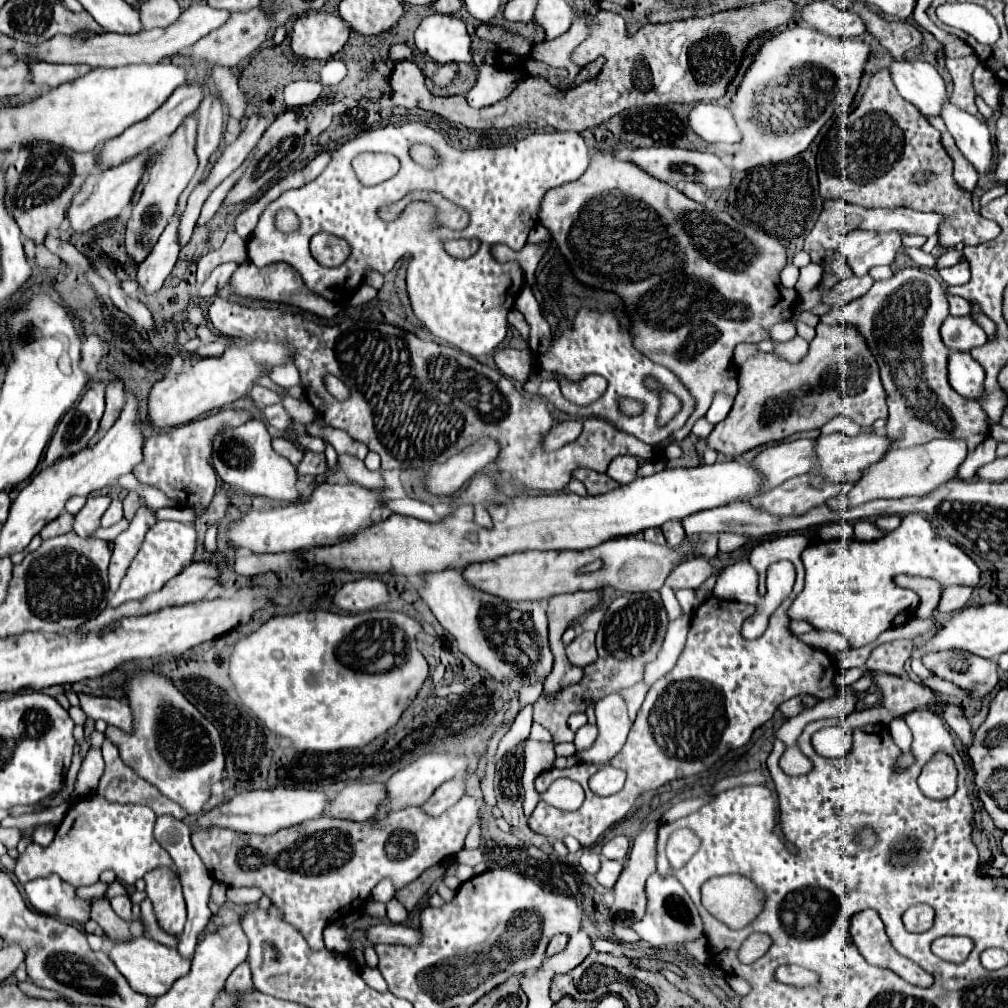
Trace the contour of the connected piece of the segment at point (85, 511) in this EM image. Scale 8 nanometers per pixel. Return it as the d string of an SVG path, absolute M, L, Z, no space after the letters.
M104 495L104 497L90 497L86 501L86 505L82 507L82 511L76 513L74 533L80 535L80 537L84 537L84 539L90 539L92 533L100 527L100 517L108 509L110 501L112 499L108 495Z

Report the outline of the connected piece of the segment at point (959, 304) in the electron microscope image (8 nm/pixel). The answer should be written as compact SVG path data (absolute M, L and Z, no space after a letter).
M948 297L948 305L950 305L950 315L968 315L970 313L970 303L962 297Z

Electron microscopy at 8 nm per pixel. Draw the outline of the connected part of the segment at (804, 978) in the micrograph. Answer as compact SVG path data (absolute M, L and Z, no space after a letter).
M780 965L774 973L778 983L784 985L792 985L792 987L808 987L808 985L816 985L818 977L816 973L812 973L810 969L804 969L800 965Z

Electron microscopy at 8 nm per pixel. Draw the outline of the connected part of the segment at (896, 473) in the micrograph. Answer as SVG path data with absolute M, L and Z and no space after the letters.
M934 439L908 449L892 449L882 461L866 469L860 481L850 491L830 499L826 505L830 505L832 509L844 509L848 505L860 505L874 499L900 499L910 495L932 493L932 489L938 489L940 485L958 479L958 469L966 455L968 445L964 439Z

